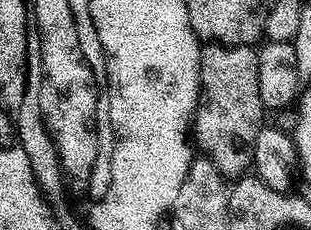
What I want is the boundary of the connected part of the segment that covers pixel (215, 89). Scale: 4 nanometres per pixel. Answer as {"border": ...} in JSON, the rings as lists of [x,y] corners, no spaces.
{"border":[[[205,42],[200,48],[200,101],[194,116],[194,143],[203,154],[214,161],[226,177],[240,177],[252,167],[254,141],[260,128],[265,126],[266,108],[258,93],[258,57],[251,46],[229,47],[223,43]]]}

